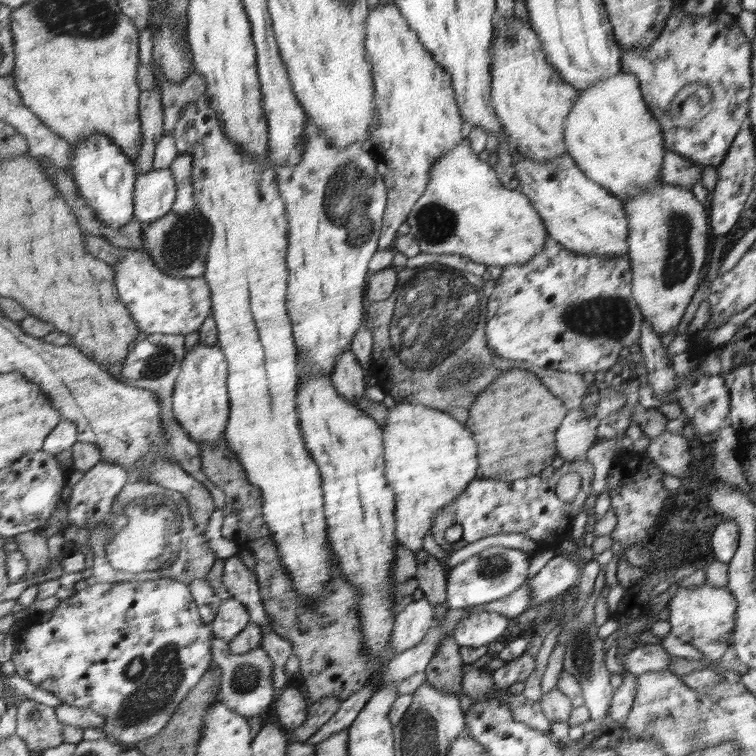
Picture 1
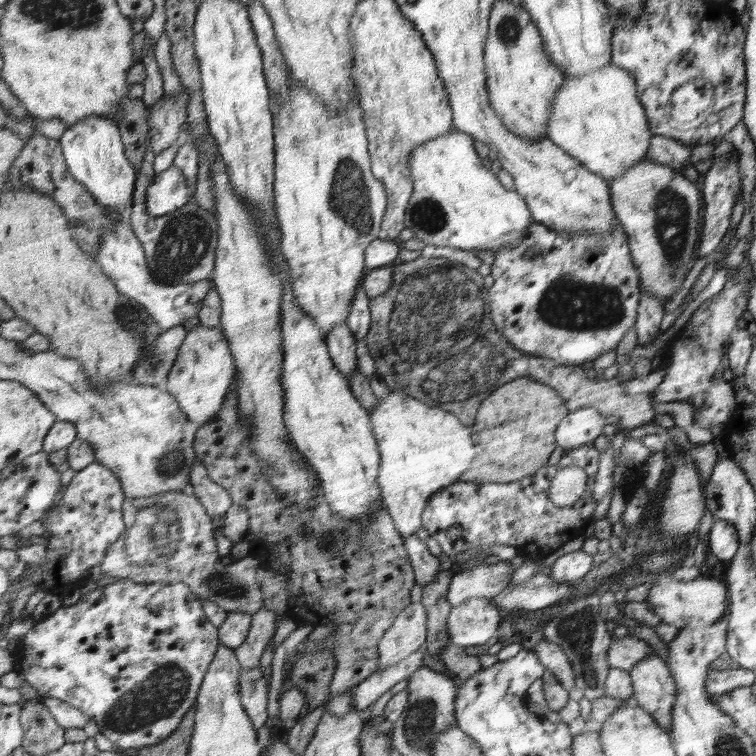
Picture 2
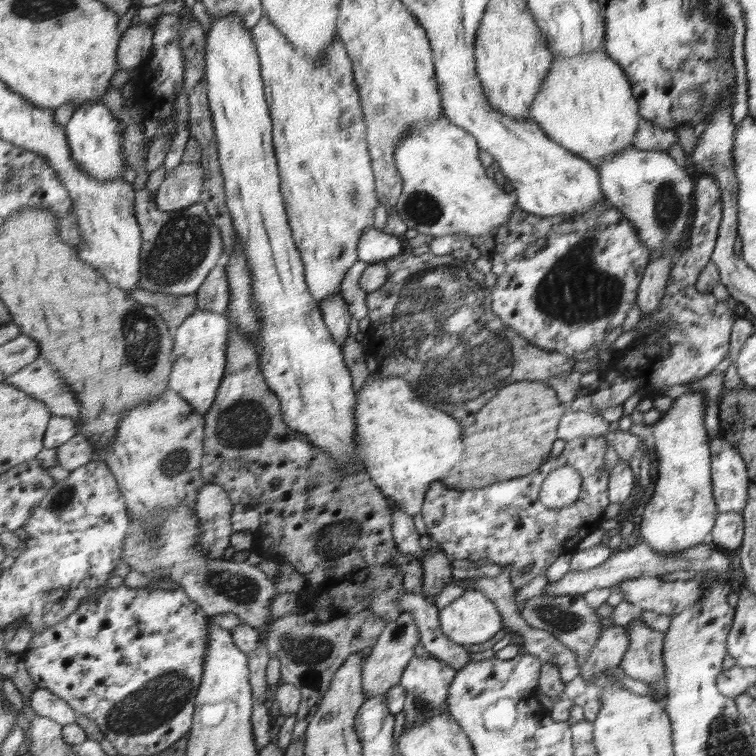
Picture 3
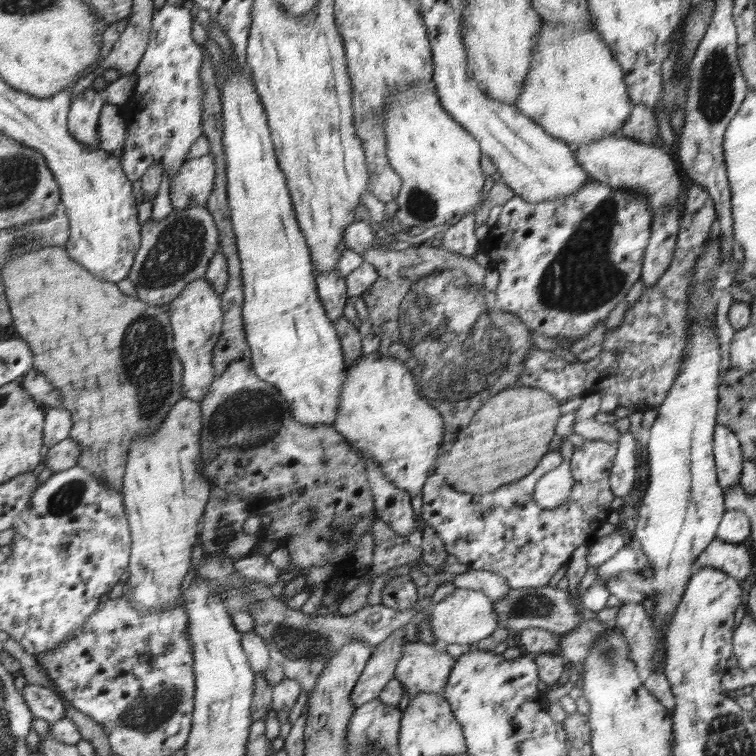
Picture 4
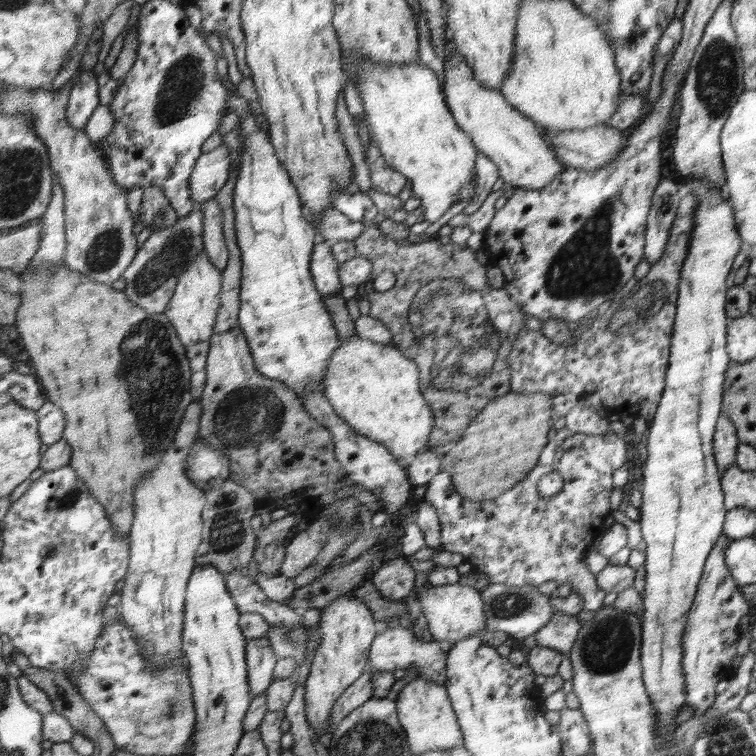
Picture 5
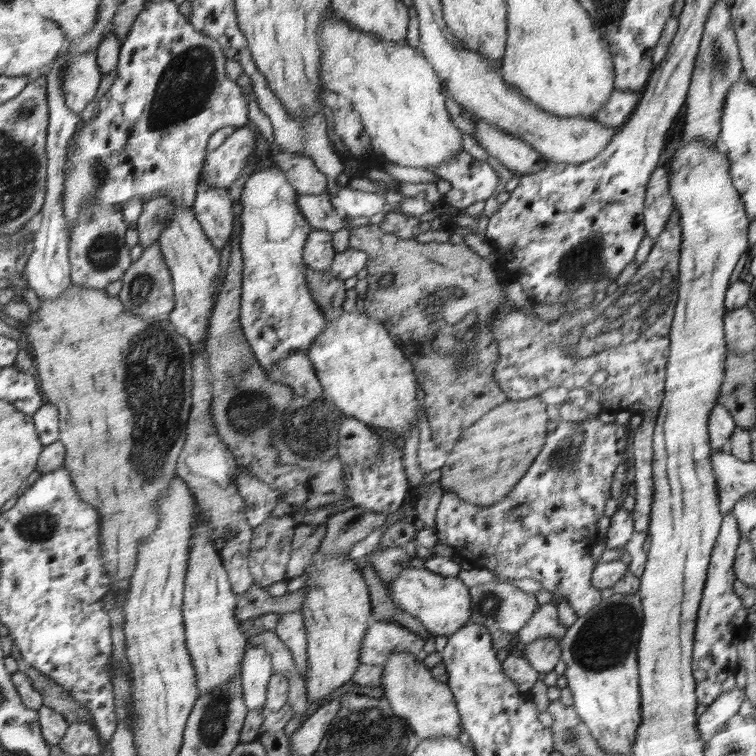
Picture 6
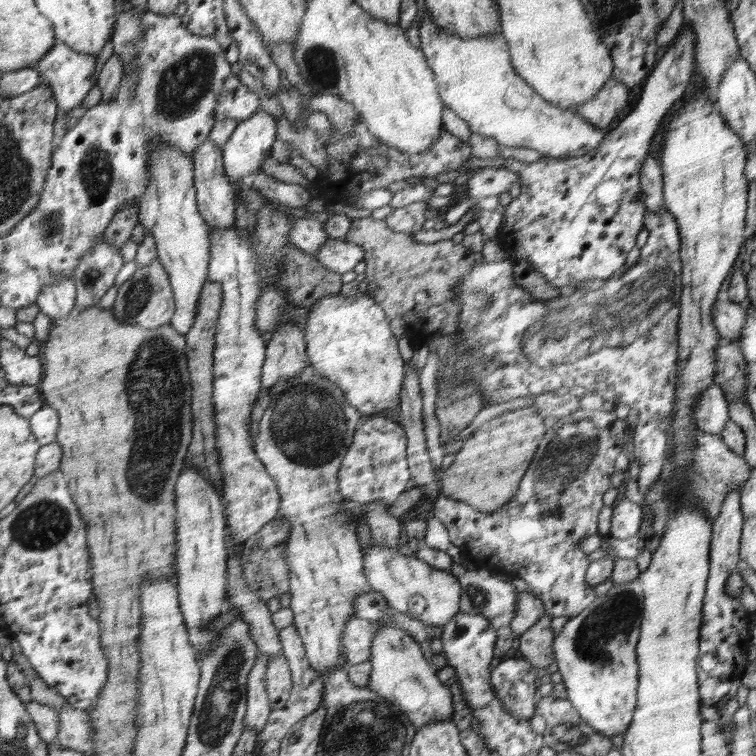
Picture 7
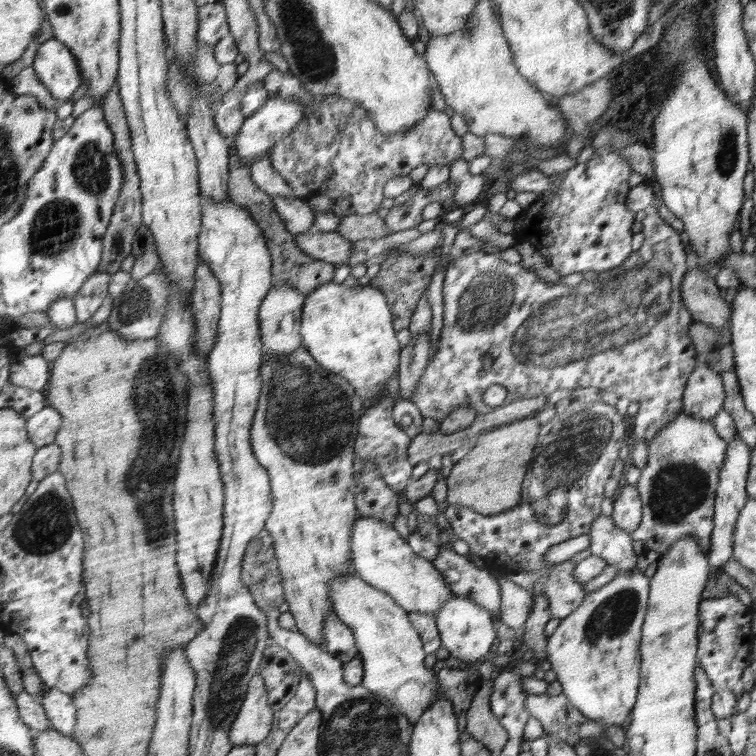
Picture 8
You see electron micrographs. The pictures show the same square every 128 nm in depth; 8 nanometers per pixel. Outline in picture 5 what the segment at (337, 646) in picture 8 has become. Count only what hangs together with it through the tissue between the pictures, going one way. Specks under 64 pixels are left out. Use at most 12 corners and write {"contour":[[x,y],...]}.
{"contour":[[399,624],[378,632],[372,670],[407,668],[444,685],[447,652]]}

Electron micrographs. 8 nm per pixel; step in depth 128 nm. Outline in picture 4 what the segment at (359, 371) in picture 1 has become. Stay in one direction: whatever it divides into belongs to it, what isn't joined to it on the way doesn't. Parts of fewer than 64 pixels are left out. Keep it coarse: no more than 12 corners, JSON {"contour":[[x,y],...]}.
{"contour":[[338,269],[316,275],[316,290],[336,324],[350,296]]}

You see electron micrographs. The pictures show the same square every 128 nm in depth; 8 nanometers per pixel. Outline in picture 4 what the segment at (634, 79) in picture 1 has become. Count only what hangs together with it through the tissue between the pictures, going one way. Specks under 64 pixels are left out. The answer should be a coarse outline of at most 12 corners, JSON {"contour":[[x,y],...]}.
{"contour":[[542,20],[516,106],[569,146],[633,105],[591,21]]}

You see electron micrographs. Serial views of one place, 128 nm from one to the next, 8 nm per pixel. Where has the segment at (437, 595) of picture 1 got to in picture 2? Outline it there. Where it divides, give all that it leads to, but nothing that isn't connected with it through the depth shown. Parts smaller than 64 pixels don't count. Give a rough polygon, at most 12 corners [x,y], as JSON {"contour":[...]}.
{"contour":[[416,534],[404,538],[415,582],[439,578],[440,560]]}

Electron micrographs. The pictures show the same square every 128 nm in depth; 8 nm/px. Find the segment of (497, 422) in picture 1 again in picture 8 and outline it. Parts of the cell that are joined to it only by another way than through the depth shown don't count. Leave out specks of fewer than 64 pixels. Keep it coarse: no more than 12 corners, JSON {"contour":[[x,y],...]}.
{"contour":[[538,428],[482,434],[450,472],[448,504],[498,514],[522,501]]}

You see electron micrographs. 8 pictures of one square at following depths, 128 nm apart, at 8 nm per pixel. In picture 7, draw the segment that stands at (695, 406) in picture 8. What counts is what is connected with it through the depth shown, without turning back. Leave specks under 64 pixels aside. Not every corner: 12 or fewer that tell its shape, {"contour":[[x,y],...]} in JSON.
{"contour":[[718,384],[700,396],[694,411],[699,430],[722,434],[728,401]]}

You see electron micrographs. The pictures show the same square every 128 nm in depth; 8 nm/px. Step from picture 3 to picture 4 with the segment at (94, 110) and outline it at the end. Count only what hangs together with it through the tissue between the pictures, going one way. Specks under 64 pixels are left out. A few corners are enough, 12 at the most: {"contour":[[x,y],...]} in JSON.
{"contour":[[90,86],[67,116],[70,131],[92,152],[102,150],[98,119],[105,93]]}

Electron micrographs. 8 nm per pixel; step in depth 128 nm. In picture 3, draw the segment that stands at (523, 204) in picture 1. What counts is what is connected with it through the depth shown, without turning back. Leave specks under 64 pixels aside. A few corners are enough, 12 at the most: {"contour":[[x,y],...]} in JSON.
{"contour":[[443,114],[394,157],[397,212],[434,238],[499,234],[498,190],[475,136]]}

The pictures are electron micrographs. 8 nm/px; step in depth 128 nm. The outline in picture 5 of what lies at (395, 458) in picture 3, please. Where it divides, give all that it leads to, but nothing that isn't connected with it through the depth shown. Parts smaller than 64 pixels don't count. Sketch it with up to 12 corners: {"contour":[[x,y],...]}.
{"contour":[[357,334],[322,392],[345,424],[402,468],[427,448],[433,412],[416,364]]}

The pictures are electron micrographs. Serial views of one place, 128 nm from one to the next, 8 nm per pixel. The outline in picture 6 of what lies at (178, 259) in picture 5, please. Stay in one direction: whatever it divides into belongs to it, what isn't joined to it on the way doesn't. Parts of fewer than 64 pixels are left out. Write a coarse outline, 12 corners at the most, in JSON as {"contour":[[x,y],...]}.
{"contour":[[156,240],[121,280],[125,314],[170,319],[174,280]]}

